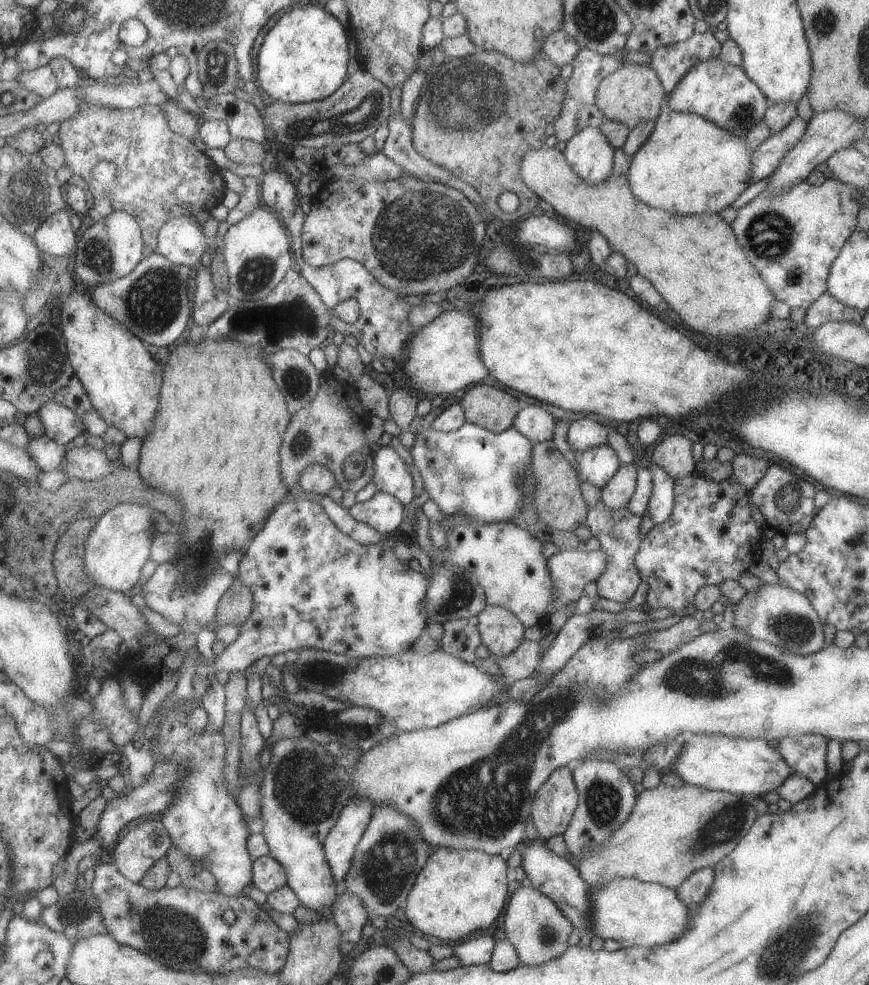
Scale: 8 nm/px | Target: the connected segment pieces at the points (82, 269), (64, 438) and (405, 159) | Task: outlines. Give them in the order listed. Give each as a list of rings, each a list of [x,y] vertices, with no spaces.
[[[114,211],[107,219],[95,223],[83,234],[76,252],[75,276],[80,276],[81,284],[88,290],[94,290],[96,286],[128,276],[148,254],[140,221],[128,211]]]
[[[46,401],[43,405],[38,414],[45,432],[61,445],[70,446],[77,436],[86,433],[85,422],[74,409],[58,401]]]
[[[401,112],[391,116],[389,126],[390,134],[382,150],[410,174],[418,178],[431,176],[440,182],[448,182],[454,177],[459,177],[452,169],[439,165],[423,155],[422,150],[415,144],[414,126],[411,126]]]

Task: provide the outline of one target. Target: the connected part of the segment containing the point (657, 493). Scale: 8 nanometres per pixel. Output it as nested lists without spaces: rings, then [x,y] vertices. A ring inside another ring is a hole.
[[[652,462],[650,469],[653,474],[654,490],[646,513],[652,517],[652,520],[657,525],[664,522],[672,512],[673,504],[675,503],[675,478],[672,478],[664,468],[654,464],[654,462]]]

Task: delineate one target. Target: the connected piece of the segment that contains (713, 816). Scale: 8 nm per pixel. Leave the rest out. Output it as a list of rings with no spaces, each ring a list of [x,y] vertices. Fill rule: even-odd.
[[[660,783],[654,788],[642,789],[635,808],[623,827],[613,833],[596,851],[587,851],[582,861],[575,859],[575,862],[580,867],[581,876],[590,887],[608,883],[619,877],[657,883],[675,890],[688,875],[697,869],[713,868],[736,848],[756,820],[753,801],[754,798],[749,796],[735,795],[728,791],[713,791],[688,783],[682,786]]]

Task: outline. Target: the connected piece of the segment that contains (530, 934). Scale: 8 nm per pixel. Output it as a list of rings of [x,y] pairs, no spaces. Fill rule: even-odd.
[[[528,882],[513,894],[505,923],[508,940],[518,950],[523,963],[531,966],[541,966],[562,957],[569,950],[568,940],[577,928],[550,896]]]

